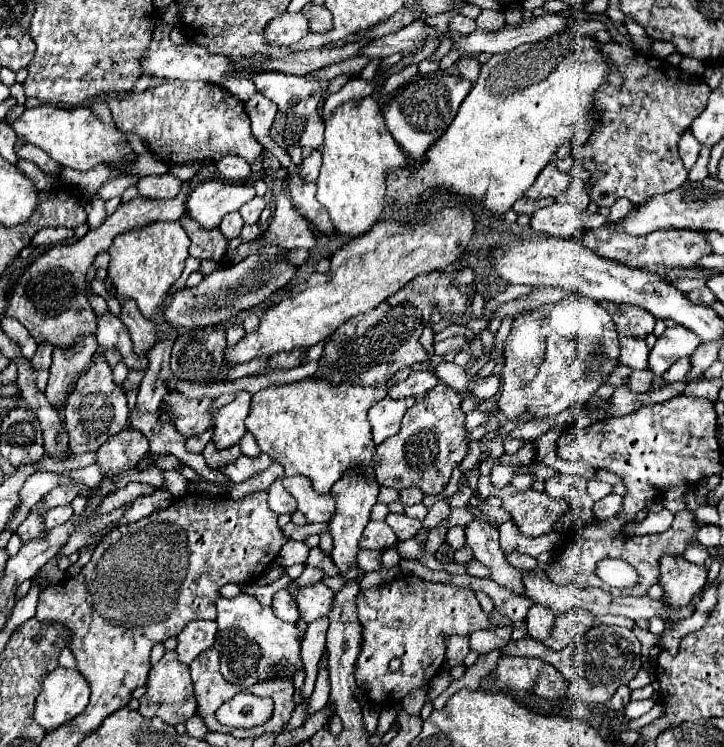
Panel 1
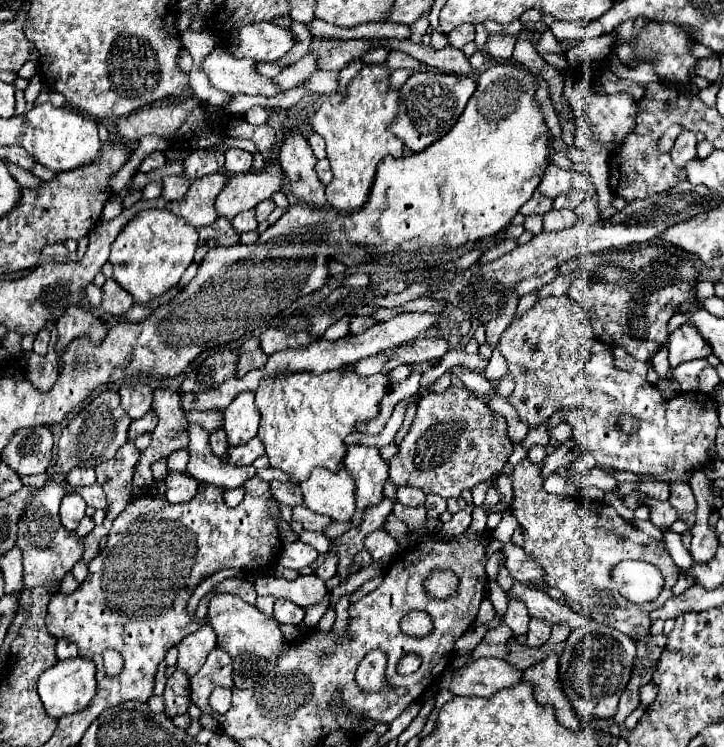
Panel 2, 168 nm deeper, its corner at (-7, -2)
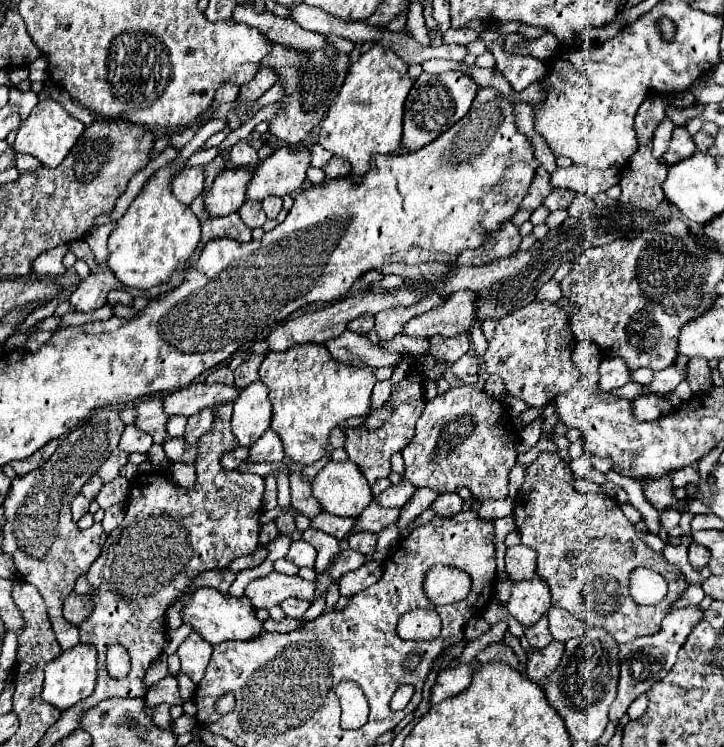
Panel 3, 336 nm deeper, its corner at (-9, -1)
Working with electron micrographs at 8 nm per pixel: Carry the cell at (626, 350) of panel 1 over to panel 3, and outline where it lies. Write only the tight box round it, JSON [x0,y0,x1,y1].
[599,358,629,392]

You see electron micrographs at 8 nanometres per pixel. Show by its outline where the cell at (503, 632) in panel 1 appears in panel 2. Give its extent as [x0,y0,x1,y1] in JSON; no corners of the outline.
[505,599,529,637]

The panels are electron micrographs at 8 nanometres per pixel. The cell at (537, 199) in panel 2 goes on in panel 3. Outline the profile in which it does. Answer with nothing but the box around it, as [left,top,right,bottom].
[521,166,553,212]

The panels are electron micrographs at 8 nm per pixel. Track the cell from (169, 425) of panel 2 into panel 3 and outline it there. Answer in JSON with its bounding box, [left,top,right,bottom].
[133,396,167,444]

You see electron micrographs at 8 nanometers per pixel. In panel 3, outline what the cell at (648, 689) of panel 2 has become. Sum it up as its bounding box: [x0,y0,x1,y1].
[627,694,647,720]

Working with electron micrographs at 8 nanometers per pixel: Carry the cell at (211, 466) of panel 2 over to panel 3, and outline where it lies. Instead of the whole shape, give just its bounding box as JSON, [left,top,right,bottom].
[163,438,197,464]

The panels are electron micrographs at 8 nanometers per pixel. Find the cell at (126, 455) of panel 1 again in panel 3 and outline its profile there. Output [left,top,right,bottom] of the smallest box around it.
[99,448,127,482]

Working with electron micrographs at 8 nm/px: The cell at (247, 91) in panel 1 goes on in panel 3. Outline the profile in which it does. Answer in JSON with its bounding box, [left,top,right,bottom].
[319,46,413,176]

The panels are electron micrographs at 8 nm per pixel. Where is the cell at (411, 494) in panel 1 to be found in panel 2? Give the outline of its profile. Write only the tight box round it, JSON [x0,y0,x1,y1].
[397,486,426,507]

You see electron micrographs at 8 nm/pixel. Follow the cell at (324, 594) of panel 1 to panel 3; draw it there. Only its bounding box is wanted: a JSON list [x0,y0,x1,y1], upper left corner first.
[245,572,315,610]

